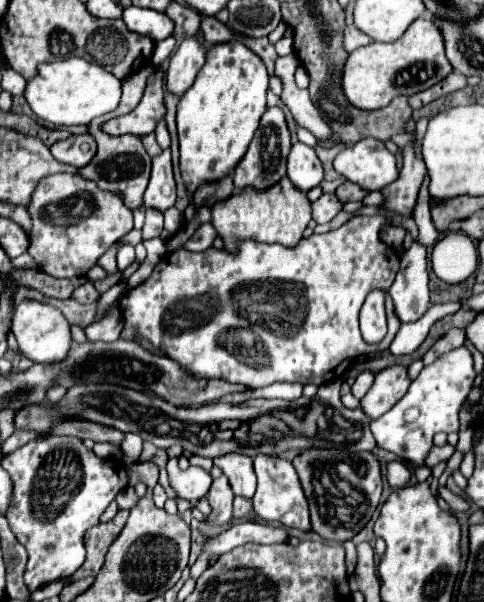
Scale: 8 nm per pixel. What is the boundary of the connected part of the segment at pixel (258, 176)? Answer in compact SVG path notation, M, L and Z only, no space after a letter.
M271 106L261 116L261 124L249 144L249 150L245 152L241 162L235 166L235 174L233 174L235 188L241 190L249 184L253 184L255 188L269 188L269 184L277 184L277 180L285 176L285 164L287 164L289 150L291 150L291 134L287 128L285 114L281 108Z

